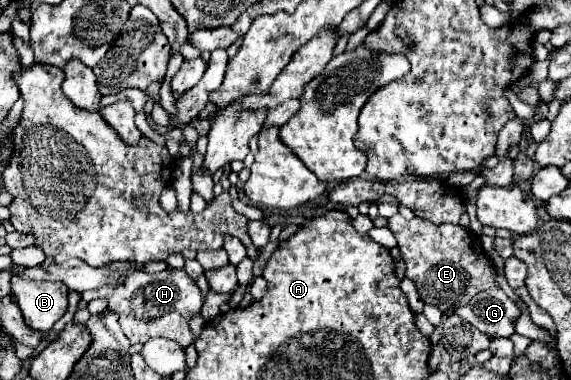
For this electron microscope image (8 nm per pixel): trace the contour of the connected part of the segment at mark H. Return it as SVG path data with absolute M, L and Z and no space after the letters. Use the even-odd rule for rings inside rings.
M135 270L127 274L127 280L117 286L103 286L99 290L83 292L81 298L85 302L105 298L109 302L109 310L119 314L119 324L129 338L131 344L145 344L149 338L169 338L169 340L185 340L191 336L189 318L198 314L203 305L201 291L197 284L187 276L185 270L165 270L157 274L147 274Z

